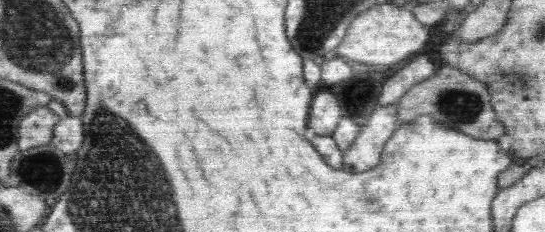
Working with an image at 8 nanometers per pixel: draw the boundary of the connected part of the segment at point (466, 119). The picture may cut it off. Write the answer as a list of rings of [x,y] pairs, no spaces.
[[[451,65],[442,66],[435,75],[414,85],[397,103],[397,123],[401,126],[421,115],[429,115],[437,125],[457,129],[473,139],[495,141],[505,133],[505,127],[497,121],[497,115],[489,103],[489,92],[481,81],[469,77],[467,73]]]

